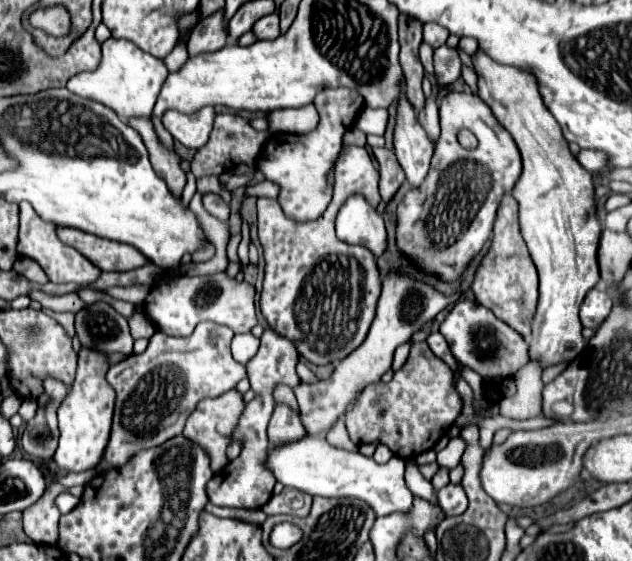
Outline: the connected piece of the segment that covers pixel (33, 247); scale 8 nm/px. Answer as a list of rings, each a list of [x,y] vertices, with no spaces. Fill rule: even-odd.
[[[22,201],[20,203],[20,237],[18,237],[18,255],[22,257],[30,257],[34,259],[44,273],[48,275],[48,279],[52,283],[76,283],[80,287],[92,287],[98,277],[100,277],[100,269],[96,269],[96,265],[92,265],[82,253],[78,253],[74,247],[62,243],[58,239],[56,233],[58,225],[56,223],[48,223],[44,219],[40,219],[34,211],[34,207],[30,207],[30,203]]]

